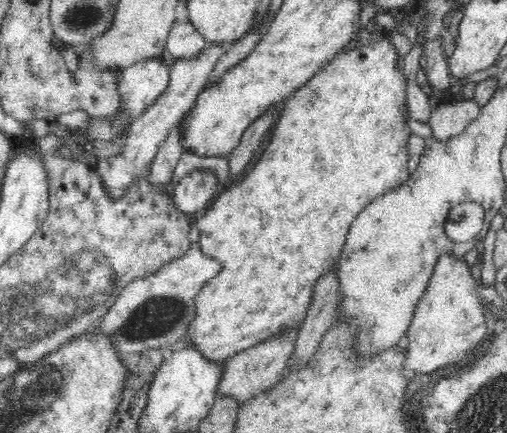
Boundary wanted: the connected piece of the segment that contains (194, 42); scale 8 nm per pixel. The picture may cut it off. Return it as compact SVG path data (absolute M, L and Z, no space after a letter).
M176 21L169 31L166 47L177 59L189 58L207 45L204 36L191 23Z

